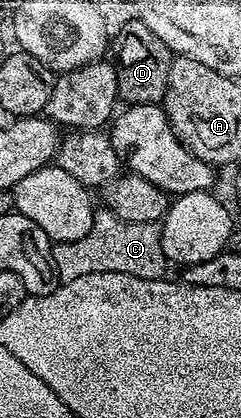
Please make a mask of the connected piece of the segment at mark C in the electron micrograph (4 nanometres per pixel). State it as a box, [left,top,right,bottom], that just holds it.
[53,211,167,282]

